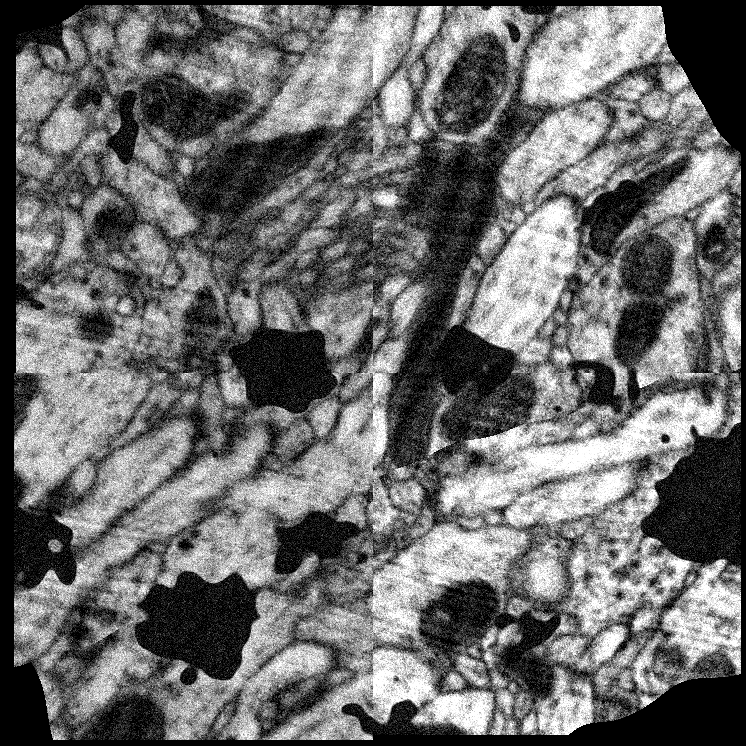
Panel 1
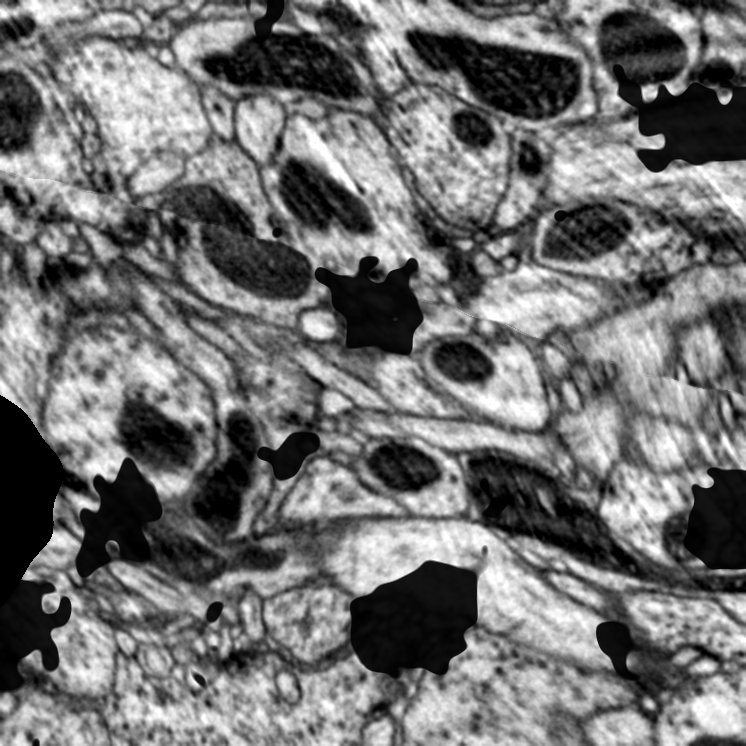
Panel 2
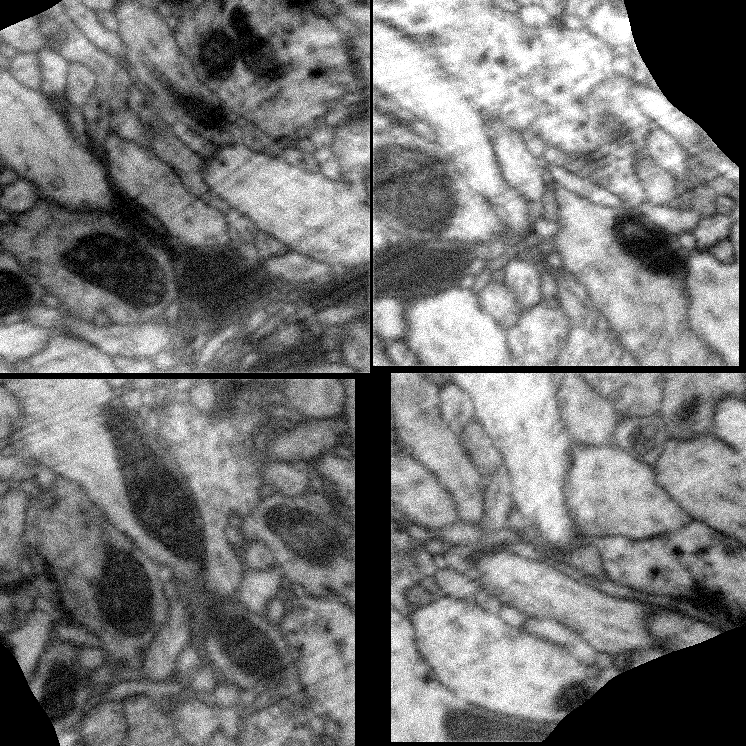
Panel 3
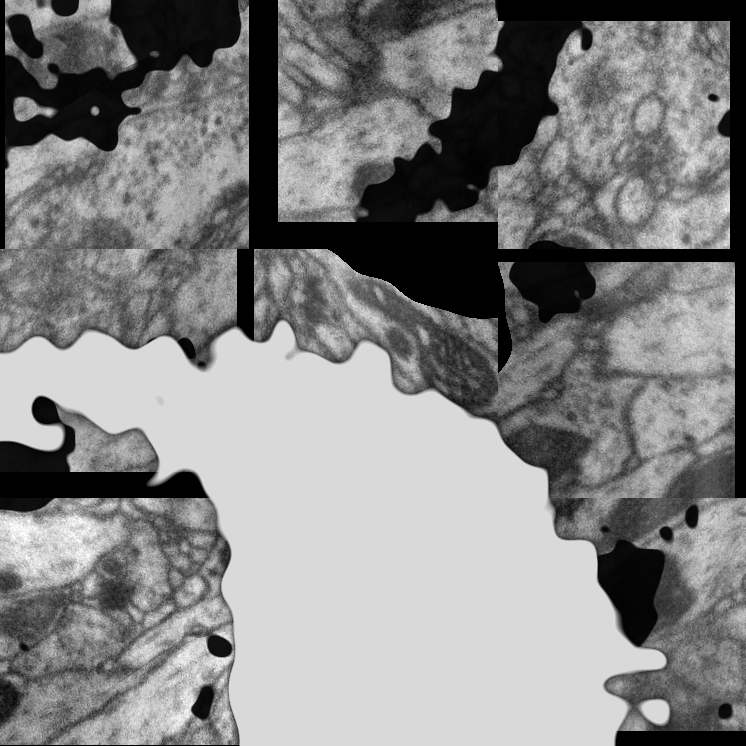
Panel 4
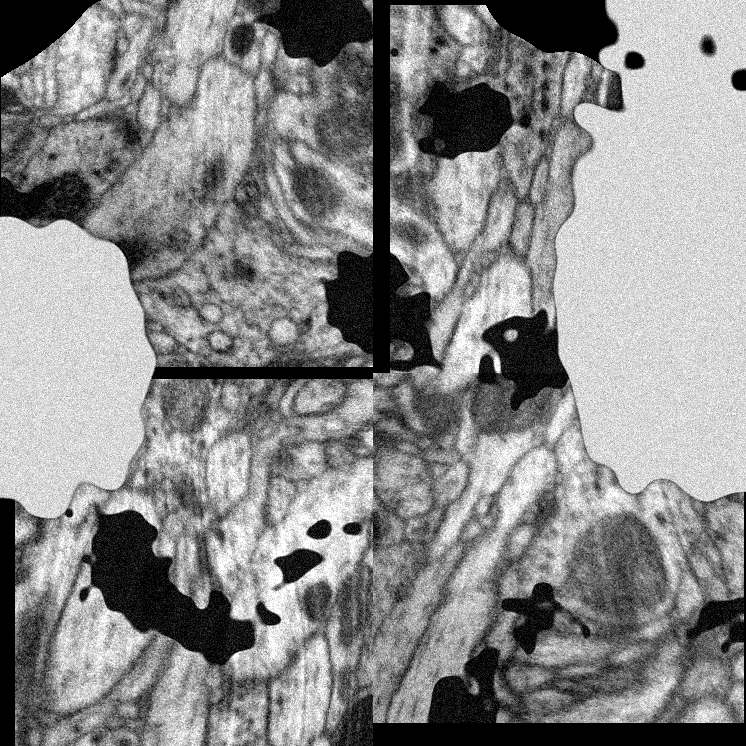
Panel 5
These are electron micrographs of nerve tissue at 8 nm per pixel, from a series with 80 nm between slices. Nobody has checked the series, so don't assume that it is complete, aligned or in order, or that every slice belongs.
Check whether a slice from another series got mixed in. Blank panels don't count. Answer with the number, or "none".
2

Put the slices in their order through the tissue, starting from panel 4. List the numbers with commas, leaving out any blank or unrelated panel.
4, 5, 3, 1

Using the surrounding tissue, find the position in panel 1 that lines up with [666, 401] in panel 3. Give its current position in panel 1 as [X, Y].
[323, 605]

